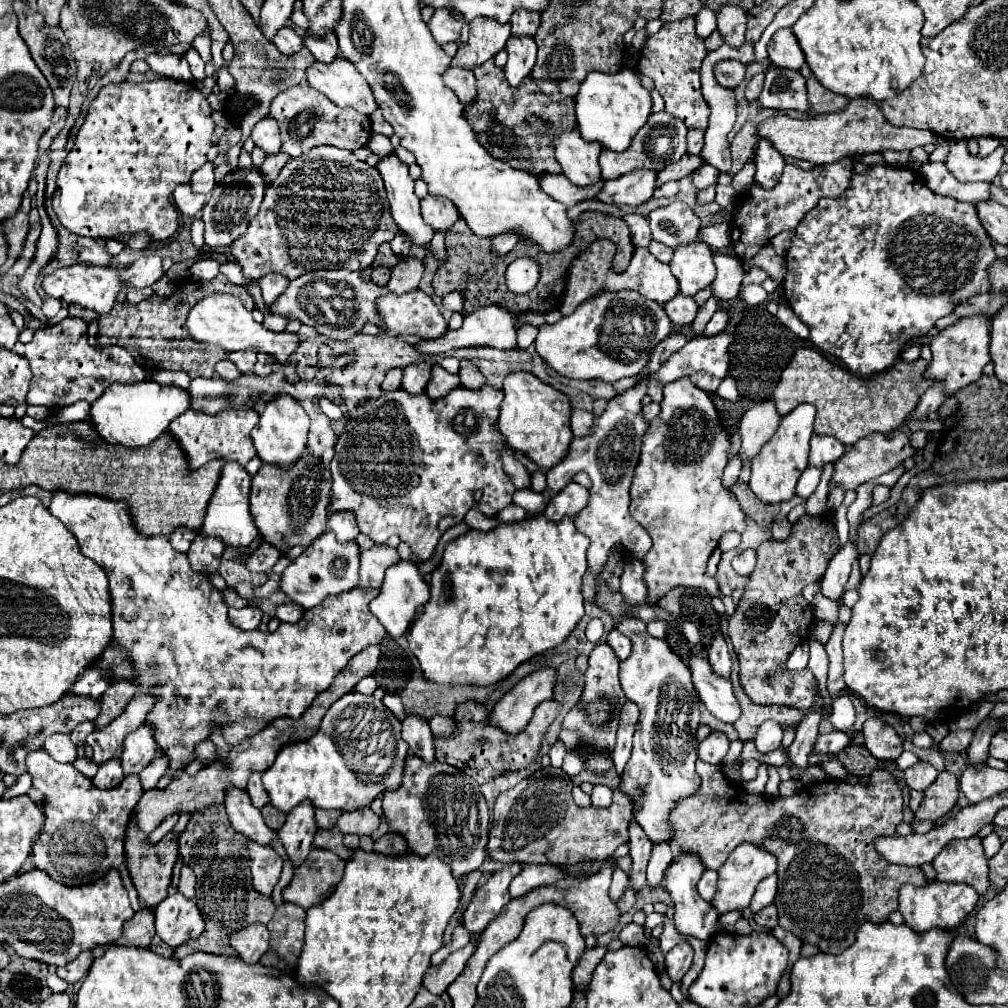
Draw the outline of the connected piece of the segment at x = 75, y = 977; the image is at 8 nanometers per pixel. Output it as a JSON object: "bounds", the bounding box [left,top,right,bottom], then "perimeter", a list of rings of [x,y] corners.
{"bounds":[56,952,92,984],"perimeter":[[[82,952],[76,960],[66,964],[64,968],[58,968],[56,974],[58,974],[58,978],[66,980],[68,984],[76,984],[78,980],[82,980],[86,976],[90,964],[92,964],[92,952]]]}

